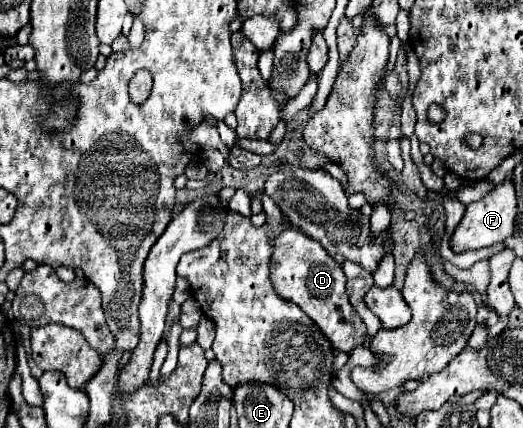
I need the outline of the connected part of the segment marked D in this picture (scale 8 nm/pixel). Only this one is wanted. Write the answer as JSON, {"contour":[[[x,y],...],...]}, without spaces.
{"contour":[[[297,227],[285,229],[273,243],[271,281],[281,297],[297,303],[319,325],[319,329],[323,329],[337,351],[349,353],[351,349],[363,345],[367,329],[355,307],[349,303],[345,289],[347,277],[341,265],[323,249],[323,245],[319,245],[319,241],[307,237]]]}

